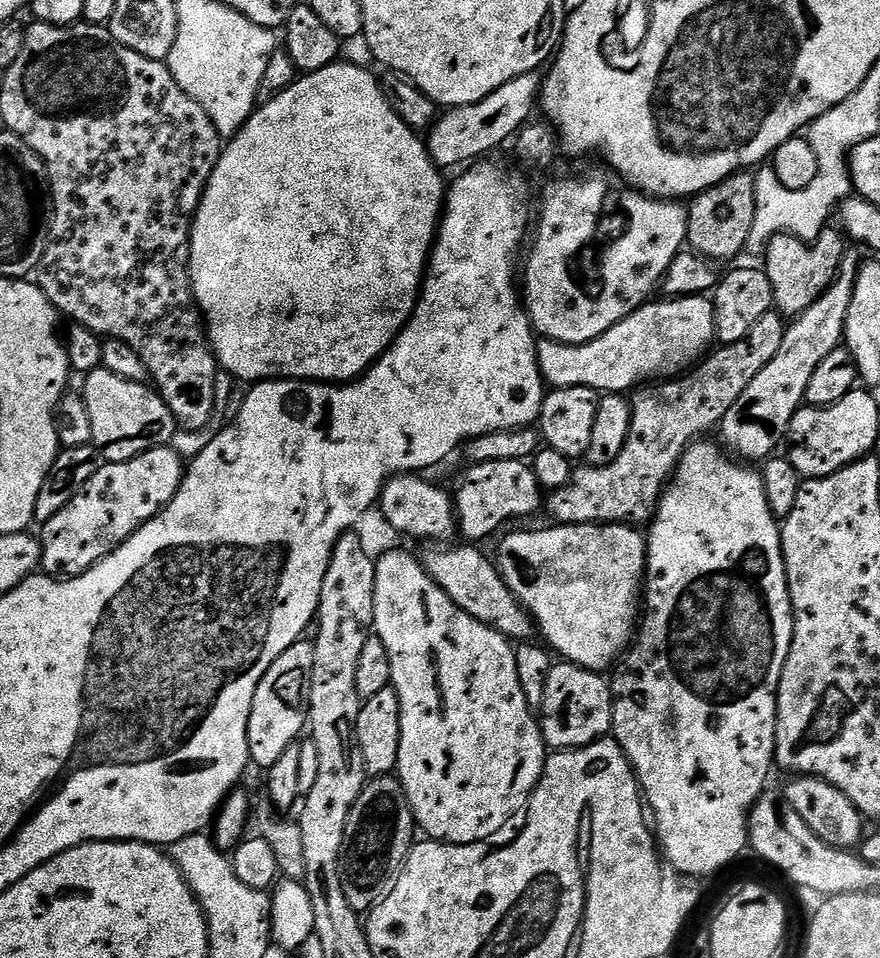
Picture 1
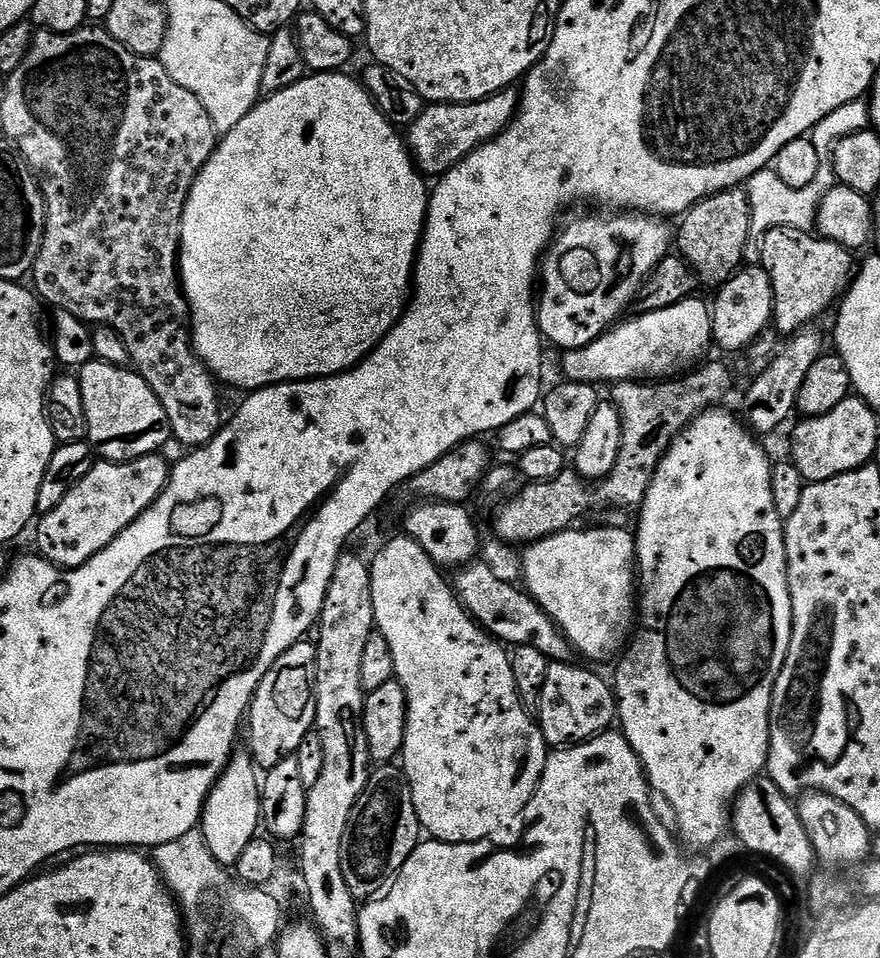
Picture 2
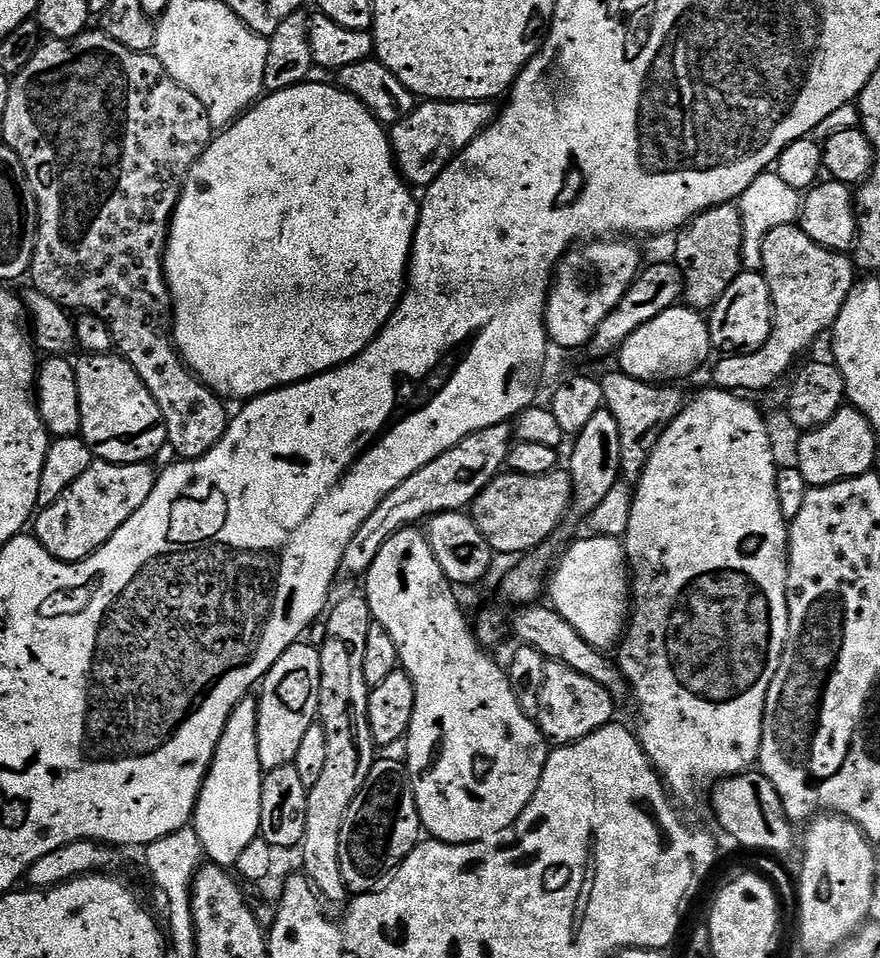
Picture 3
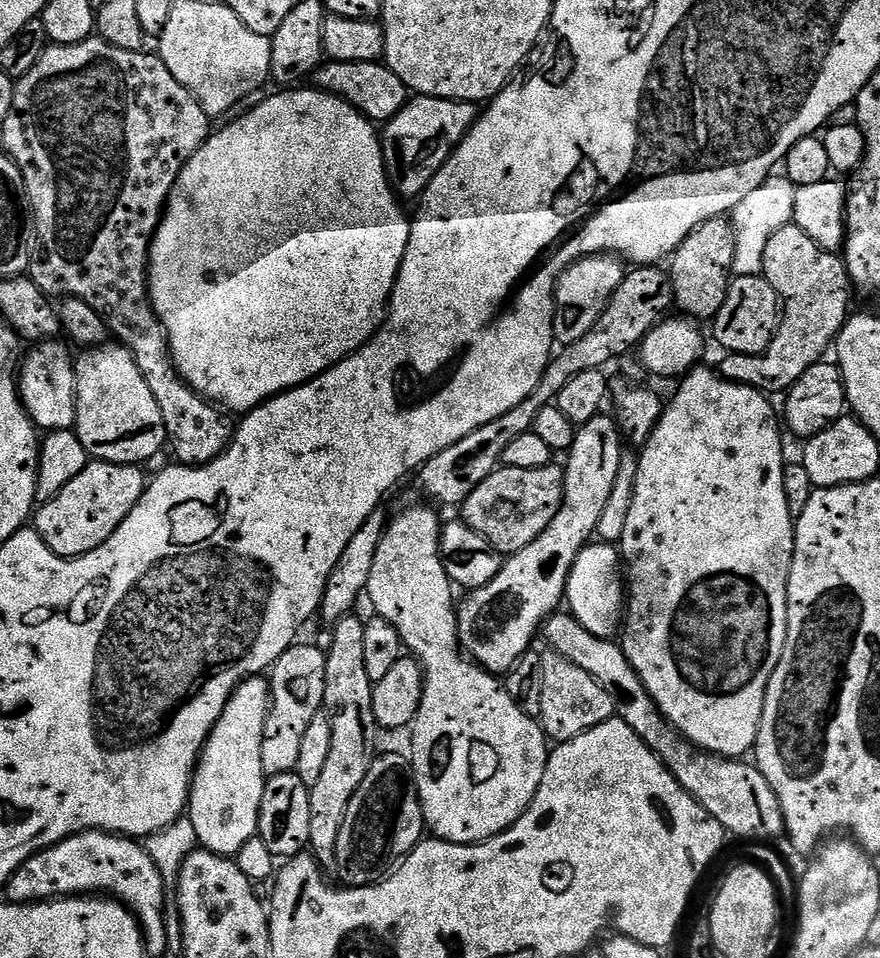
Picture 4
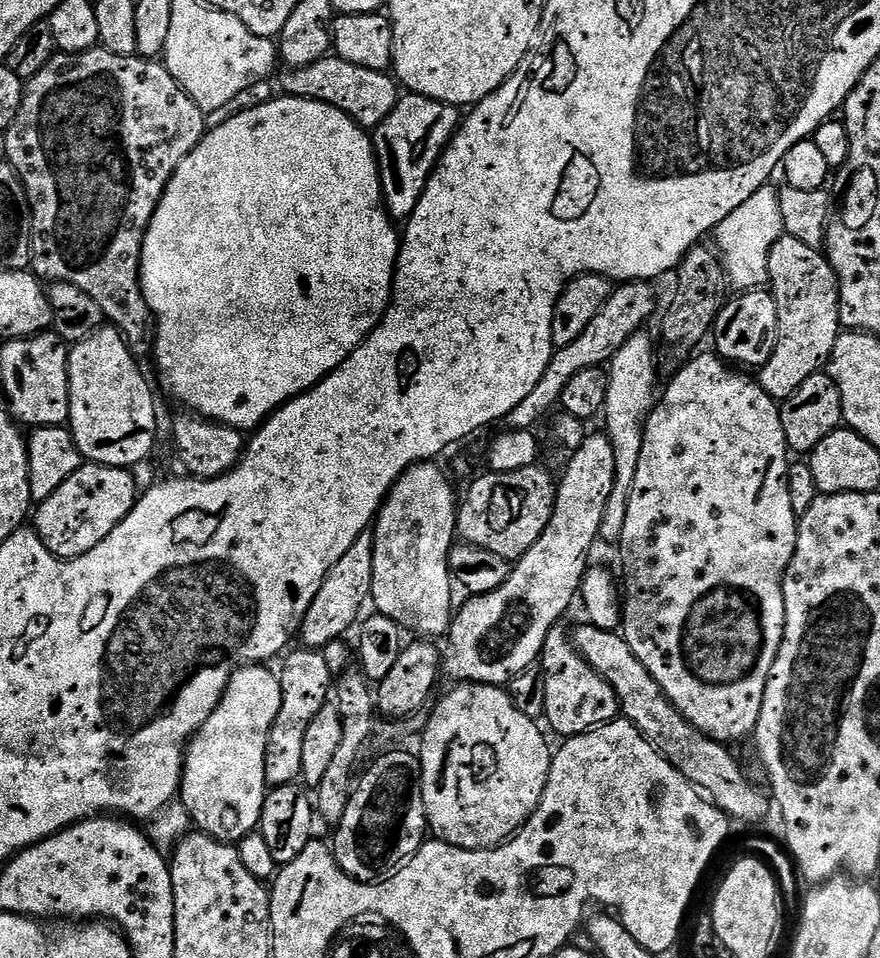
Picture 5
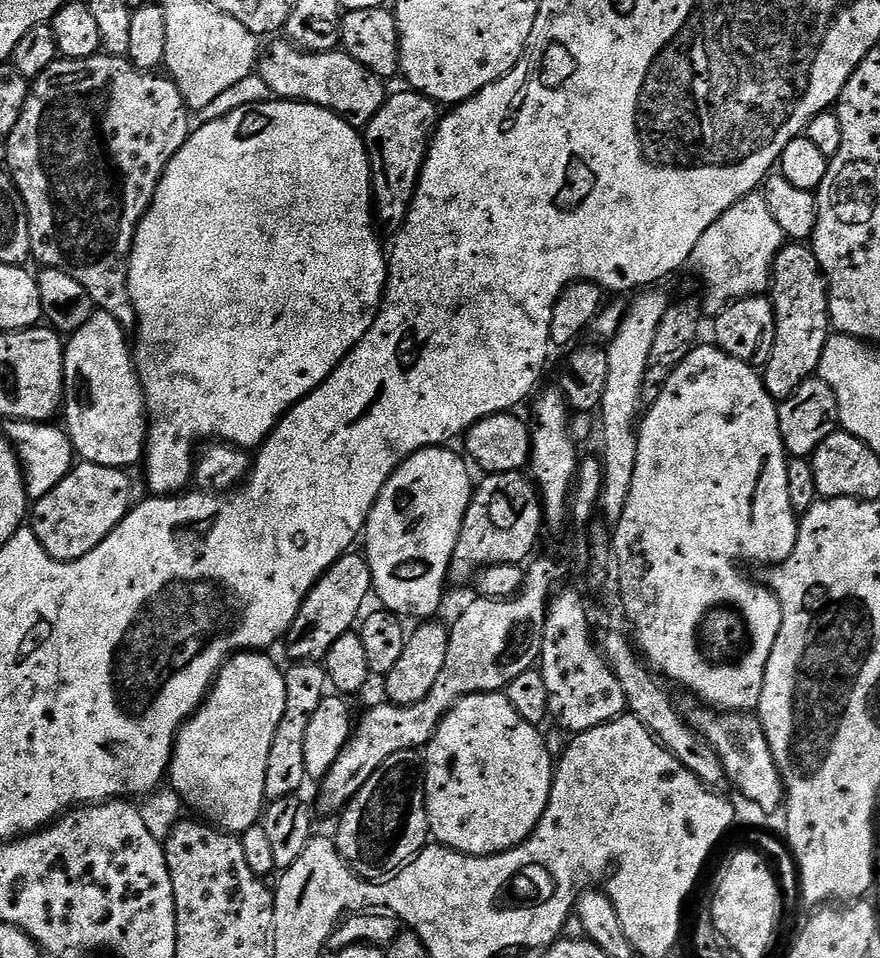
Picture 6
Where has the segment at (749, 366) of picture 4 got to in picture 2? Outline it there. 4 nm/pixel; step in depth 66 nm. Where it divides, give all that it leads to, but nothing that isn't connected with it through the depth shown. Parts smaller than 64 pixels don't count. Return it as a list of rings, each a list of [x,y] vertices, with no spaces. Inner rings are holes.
[[[775,228],[759,241],[759,267],[770,274],[774,290],[772,319],[781,337],[791,338],[802,328],[809,327],[828,307],[835,305],[848,290],[854,275],[853,253],[830,242],[819,234],[797,228]]]

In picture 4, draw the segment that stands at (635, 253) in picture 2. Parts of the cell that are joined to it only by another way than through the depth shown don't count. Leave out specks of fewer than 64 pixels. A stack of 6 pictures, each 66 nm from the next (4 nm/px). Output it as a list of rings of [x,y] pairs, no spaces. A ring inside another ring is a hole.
[[[608,254],[587,256],[578,263],[571,264],[556,283],[556,309],[552,323],[555,343],[563,346],[578,342],[578,338],[582,338],[582,334],[586,334],[586,330],[590,330],[590,326],[594,326],[594,322],[598,322],[598,318],[606,310],[614,290],[618,290],[618,286],[622,286],[625,275],[625,265]]]

